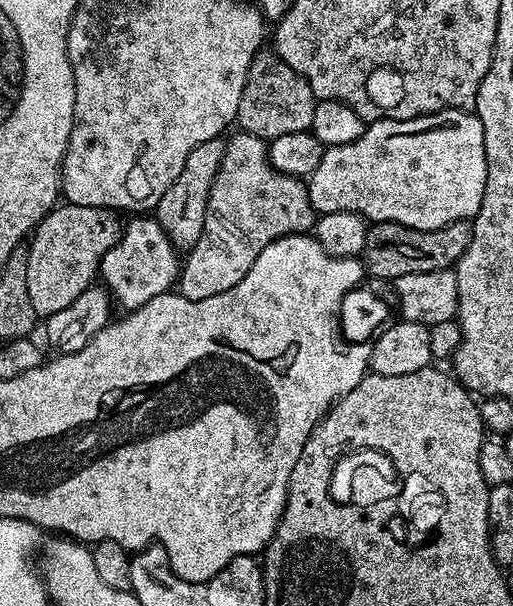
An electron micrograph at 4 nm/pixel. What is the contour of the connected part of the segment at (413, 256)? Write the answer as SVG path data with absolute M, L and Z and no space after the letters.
M379 221L371 224L366 232L366 242L361 260L370 277L379 277L393 283L400 275L416 275L420 271L440 271L457 266L472 243L473 224L457 221L436 231L416 231L400 223Z

